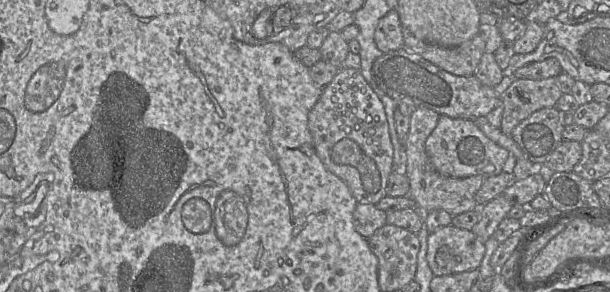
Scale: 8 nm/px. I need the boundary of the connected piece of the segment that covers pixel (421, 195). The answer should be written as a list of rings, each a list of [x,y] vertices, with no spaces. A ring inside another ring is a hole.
[[[418,107],[409,117],[410,129],[405,141],[405,147],[407,154],[406,176],[410,182],[410,196],[416,202],[420,212],[442,209],[450,215],[455,216],[479,209],[480,207],[477,205],[475,195],[487,177],[481,175],[466,178],[444,176],[436,171],[426,154],[426,139],[436,127],[439,117],[440,114],[435,111],[422,107]]]

